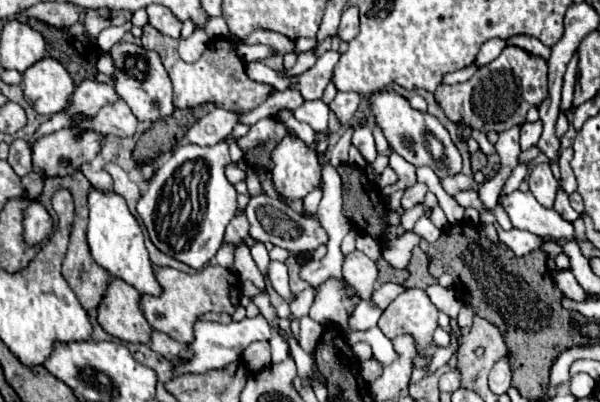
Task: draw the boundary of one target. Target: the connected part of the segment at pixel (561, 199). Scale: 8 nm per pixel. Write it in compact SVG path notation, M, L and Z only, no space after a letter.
M558 186L558 192L556 192L556 200L554 200L554 210L558 210L558 214L562 214L562 218L574 222L574 218L578 218L578 214L572 210L570 202L568 202L568 194Z

